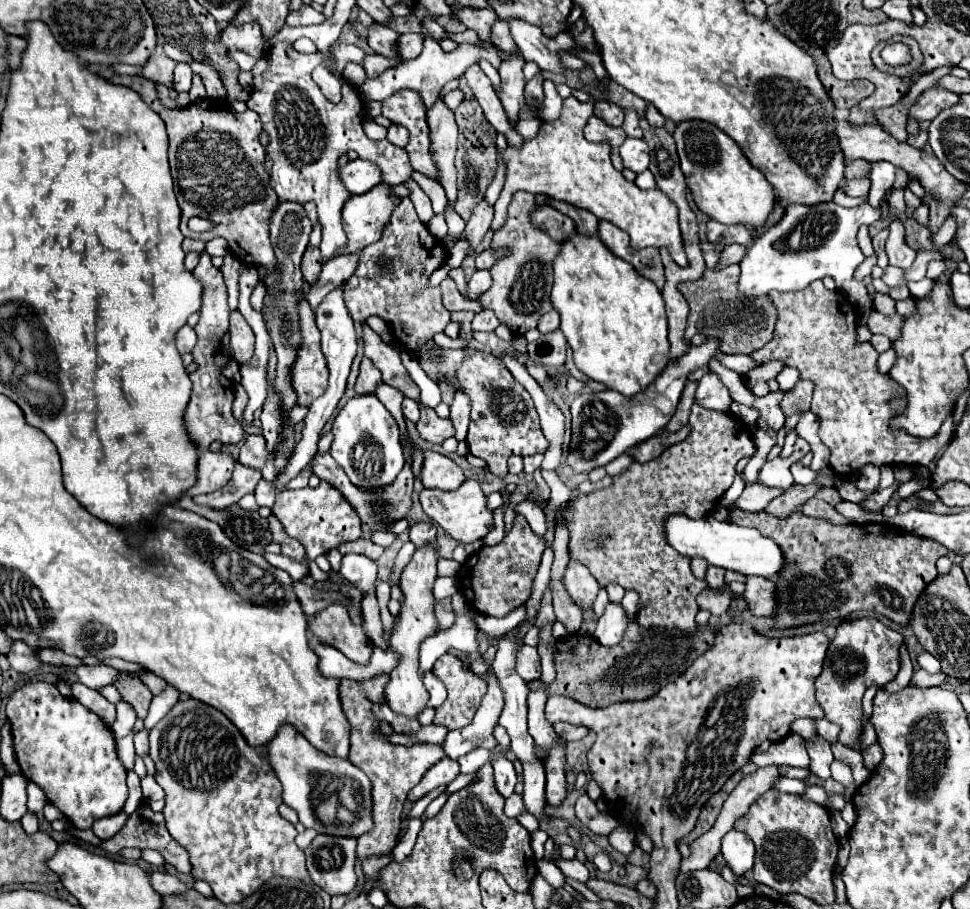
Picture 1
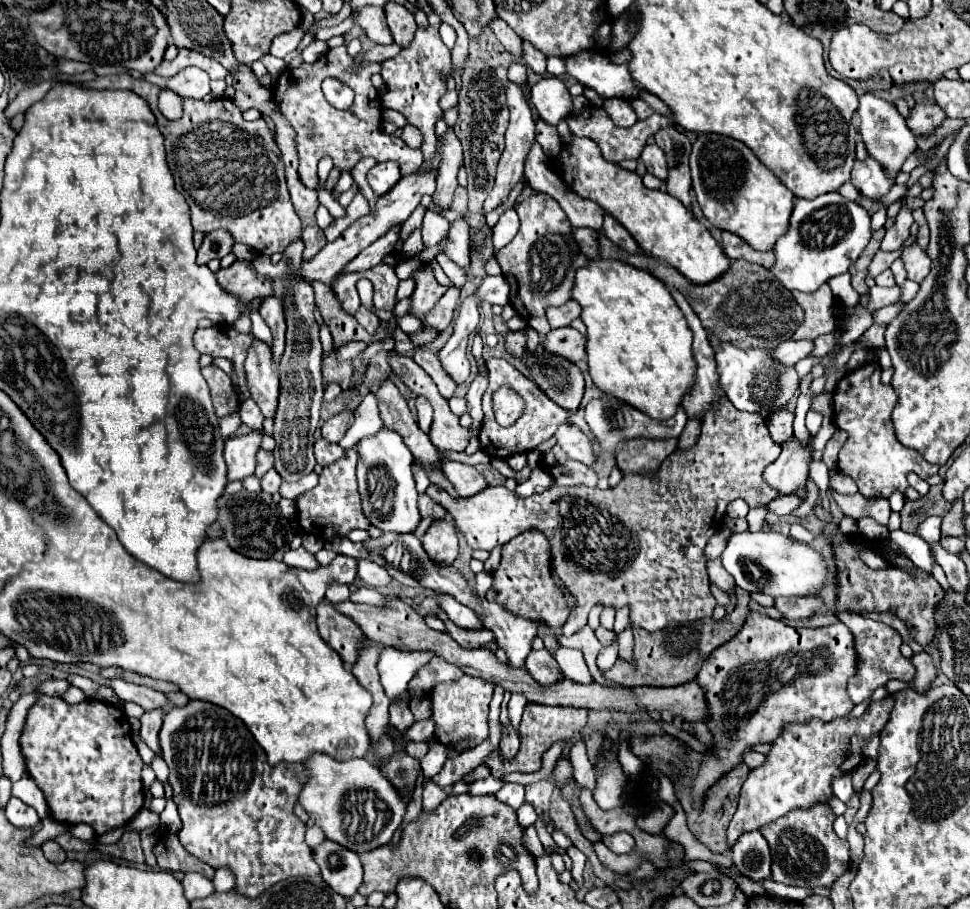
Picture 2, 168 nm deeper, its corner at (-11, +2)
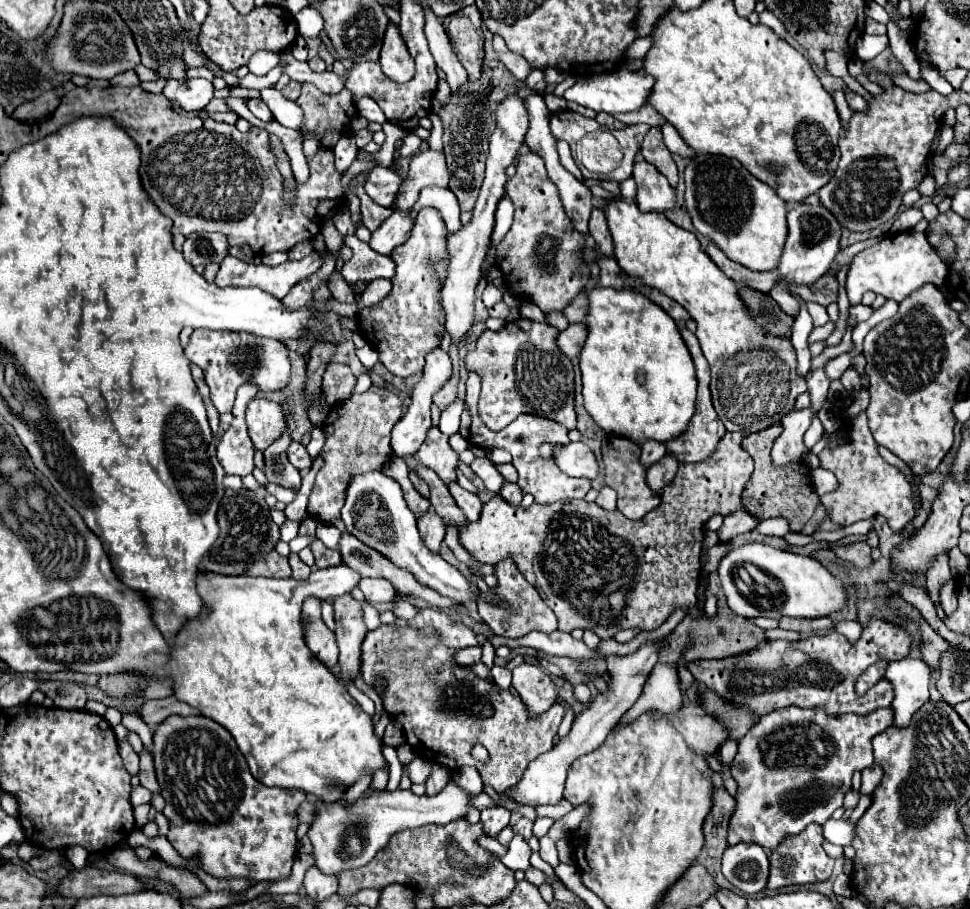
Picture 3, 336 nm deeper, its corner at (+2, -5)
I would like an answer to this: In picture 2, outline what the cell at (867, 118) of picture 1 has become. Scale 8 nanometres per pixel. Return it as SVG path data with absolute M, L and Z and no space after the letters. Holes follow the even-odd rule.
M862 93L860 95L860 113L858 113L858 117L860 117L860 127L858 129L860 129L860 135L866 143L868 155L876 157L876 161L882 167L886 167L890 175L896 175L900 171L902 163L906 161L906 157L918 149L916 137L906 127L904 117L898 113L898 109L892 103L880 99L874 93Z

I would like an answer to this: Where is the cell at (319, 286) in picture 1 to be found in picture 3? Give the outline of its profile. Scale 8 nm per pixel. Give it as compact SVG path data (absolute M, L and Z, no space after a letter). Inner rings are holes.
M393 212L383 224L381 228L377 228L377 232L371 234L371 248L379 254L385 254L389 256L393 252L393 248L401 246L409 234L411 234L411 228L413 228L413 220L409 218L409 214L403 214L403 212Z

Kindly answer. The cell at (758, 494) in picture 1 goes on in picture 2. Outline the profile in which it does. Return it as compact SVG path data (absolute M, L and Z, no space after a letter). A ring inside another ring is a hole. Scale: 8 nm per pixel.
M794 435L782 445L780 457L766 467L766 481L780 493L792 493L794 489L806 487L808 469L812 463L812 445L800 443Z

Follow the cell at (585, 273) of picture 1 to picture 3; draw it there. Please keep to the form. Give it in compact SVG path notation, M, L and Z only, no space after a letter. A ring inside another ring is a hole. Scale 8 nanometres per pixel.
M597 286L587 292L587 298L587 340L579 354L587 412L603 430L635 440L637 444L647 438L667 442L679 436L687 428L695 412L697 378L691 354L677 330L675 320L637 290L615 290Z

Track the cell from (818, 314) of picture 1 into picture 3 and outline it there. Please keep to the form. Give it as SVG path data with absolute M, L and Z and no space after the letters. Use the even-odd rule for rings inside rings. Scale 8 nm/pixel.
M865 410L845 424L845 434L847 434L847 442L843 446L833 450L827 448L819 454L821 468L831 470L839 480L839 488L821 498L821 504L825 506L829 520L843 528L859 520L871 518L875 514L881 514L889 520L889 526L895 532L903 530L905 524L915 516L911 486L905 480L905 476L895 466L889 466L877 452L877 442L871 436Z

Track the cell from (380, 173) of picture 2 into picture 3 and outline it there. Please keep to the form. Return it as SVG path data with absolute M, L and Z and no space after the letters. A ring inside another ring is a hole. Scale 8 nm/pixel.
M375 166L367 174L365 182L365 192L381 206L393 206L395 194L401 186L401 176L395 170L389 170L385 166Z

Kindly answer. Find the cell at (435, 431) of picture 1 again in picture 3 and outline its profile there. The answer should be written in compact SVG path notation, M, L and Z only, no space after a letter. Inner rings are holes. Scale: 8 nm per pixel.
M431 426L425 438L425 444L417 450L417 458L421 464L437 472L437 476L447 484L457 480L457 452L449 444L449 436L445 436L437 426Z

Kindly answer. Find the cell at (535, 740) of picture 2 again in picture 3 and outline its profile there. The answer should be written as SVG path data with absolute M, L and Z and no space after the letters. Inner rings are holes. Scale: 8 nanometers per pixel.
M431 608L421 610L413 620L397 620L391 626L379 626L377 630L367 632L361 676L367 684L373 684L377 676L387 680L383 698L385 710L403 726L407 744L411 744L421 758L443 764L449 770L475 766L483 784L497 792L505 792L521 780L531 760L553 748L553 738L565 716L561 704L553 704L549 712L531 718L517 696L473 676L469 670L461 670L451 660L443 664L441 672L431 680L427 678L429 670L425 666L405 666L405 640L471 640L471 646L477 646L479 642L471 628L451 620L445 612ZM477 742L489 750L491 762L479 764L471 758L471 748Z

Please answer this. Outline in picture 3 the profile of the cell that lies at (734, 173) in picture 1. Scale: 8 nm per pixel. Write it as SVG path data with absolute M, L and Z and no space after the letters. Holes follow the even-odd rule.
M697 154L685 168L685 208L697 232L749 270L777 268L787 238L787 206L765 182L727 156Z

